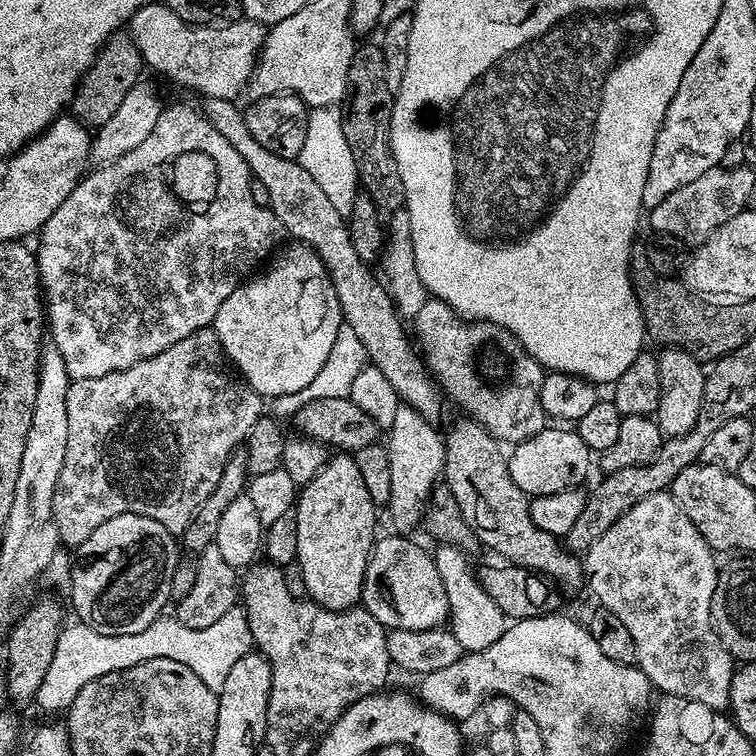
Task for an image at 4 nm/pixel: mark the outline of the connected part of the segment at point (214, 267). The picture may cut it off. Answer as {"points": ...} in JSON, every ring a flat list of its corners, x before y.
{"points":[[172,104,169,108,167,105,161,111,153,132,139,146,134,146,130,154,122,154,122,158,110,164,93,167,74,186,66,202,62,202,62,206,54,210,52,217,40,229,40,248,35,249,36,269,40,272,42,292,46,297,46,316,50,321,50,340,52,336,51,343,58,354,62,354,62,362,66,362,66,370,72,380,102,378,102,374,126,370,174,346,174,342,182,342,182,338,209,327,215,321,218,306,222,306,222,302,226,302,226,298,234,294,236,287,249,279,277,251,281,243,279,240,286,236,278,217,272,209,260,203,254,188,252,192,252,186,254,187,253,174,242,154,238,154,238,150,234,150,234,146,230,146,230,142,222,134,218,134,218,130,214,130,199,107,191,108,188,104]]}

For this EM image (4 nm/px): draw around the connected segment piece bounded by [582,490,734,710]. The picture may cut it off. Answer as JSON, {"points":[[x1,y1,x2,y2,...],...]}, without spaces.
{"points":[[665,490,663,492,655,492,649,496,643,496,641,500,634,502,634,506,630,506,630,510,626,510,618,518,618,522,614,522,614,526,610,526,610,530,606,530,606,534,602,534,602,538,598,538,598,542,594,542,594,546,590,546,588,551,583,553,582,563,584,565,587,591,590,590,596,595,597,601,595,603,599,607,610,610,610,614,615,614,622,621,622,626,626,626,626,630,630,630,630,638,634,638,636,664,647,674,648,681,652,683,653,689,670,696,681,696,687,700,702,702,702,706,724,710,727,709,728,699,730,698,734,657,722,647,718,634,712,625,712,599,714,598,718,575,716,559,718,559,717,553,706,542,706,538,702,538,698,526,694,526,694,522,690,522,690,518,686,518,682,506,678,506,678,502,672,497,671,491]]}

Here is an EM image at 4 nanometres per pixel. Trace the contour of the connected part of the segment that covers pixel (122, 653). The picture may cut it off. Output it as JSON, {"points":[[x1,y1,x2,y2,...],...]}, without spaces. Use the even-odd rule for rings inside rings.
{"points":[[161,616,138,634,124,635,106,635,94,631,88,624,72,624,61,629,59,640,55,644,53,661,46,670,35,698,37,706,44,710,66,710,88,682,104,674,129,669,152,658,169,658,174,662,181,662,190,667,206,686,217,692,222,686,220,680,226,680,226,676,230,674,228,632,224,632,224,620,221,618,206,628,190,628,183,626,175,616],[216,628,220,628,220,636,216,636]]}

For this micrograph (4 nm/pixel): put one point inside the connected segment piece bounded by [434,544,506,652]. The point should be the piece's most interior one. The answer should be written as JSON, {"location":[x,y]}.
{"location":[475,622]}

